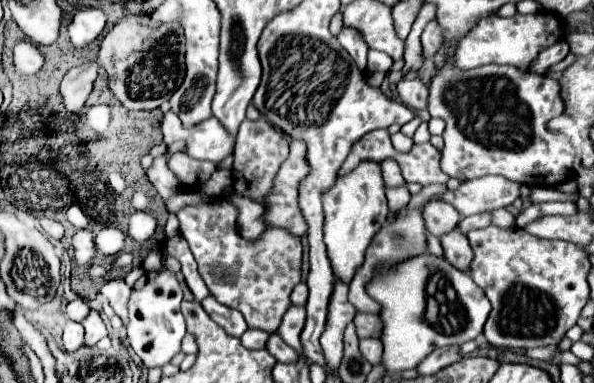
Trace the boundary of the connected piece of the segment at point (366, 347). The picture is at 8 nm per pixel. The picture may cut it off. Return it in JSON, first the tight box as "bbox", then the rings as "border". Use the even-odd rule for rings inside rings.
{"bbox":[360,338,382,366],"border":[[[366,338],[366,340],[360,340],[360,352],[364,354],[364,358],[376,366],[380,364],[382,360],[382,342],[376,340],[376,338]]]}

